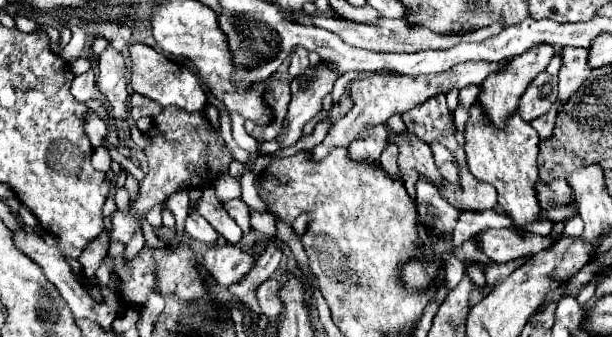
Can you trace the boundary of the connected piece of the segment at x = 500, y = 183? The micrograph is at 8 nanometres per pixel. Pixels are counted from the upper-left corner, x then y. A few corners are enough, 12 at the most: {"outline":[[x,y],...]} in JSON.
{"outline":[[477,106],[467,166],[493,184],[509,228],[539,220],[539,136],[519,114],[503,130]]}

